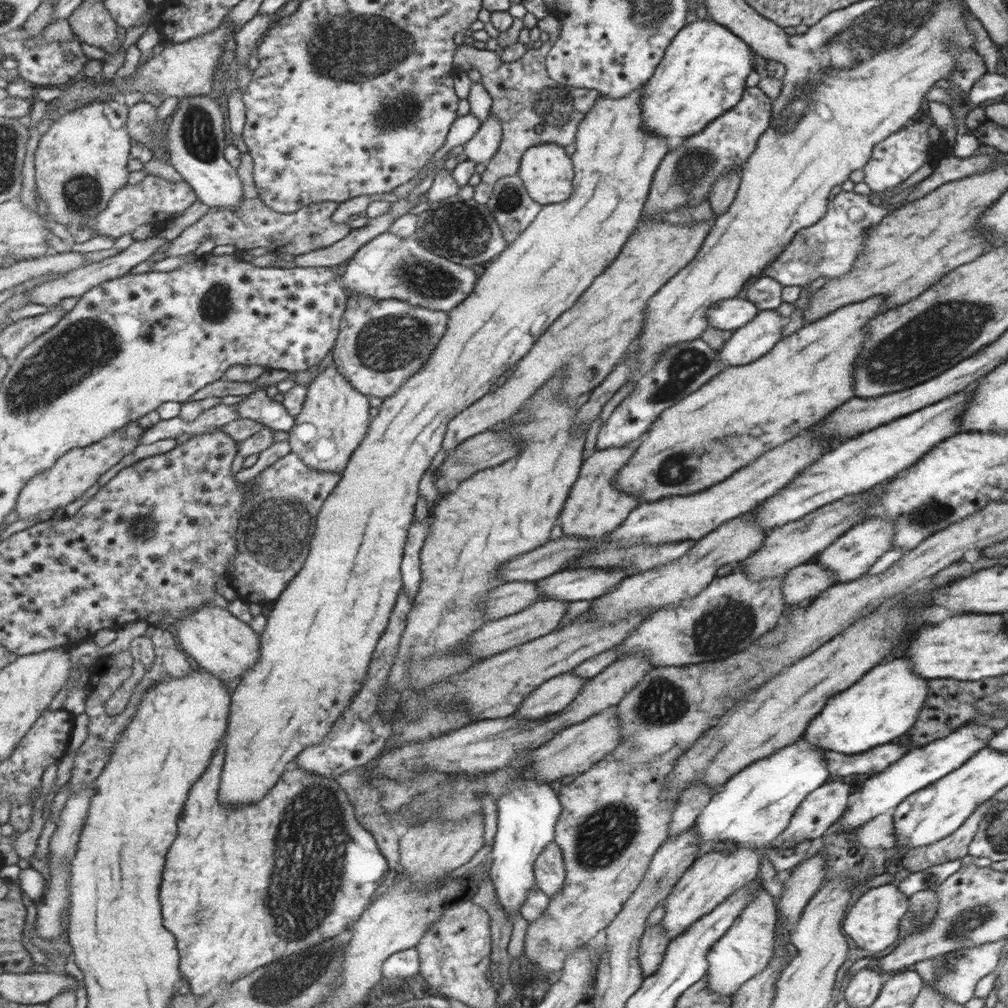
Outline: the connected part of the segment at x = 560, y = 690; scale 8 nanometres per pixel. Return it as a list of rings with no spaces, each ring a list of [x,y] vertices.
[[[570,671],[547,680],[528,696],[513,713],[517,720],[537,720],[563,711],[582,691],[585,680]]]

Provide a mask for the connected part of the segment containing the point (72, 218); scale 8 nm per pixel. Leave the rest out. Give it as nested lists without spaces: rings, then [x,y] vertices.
[[[121,99],[92,102],[55,120],[39,140],[35,152],[36,191],[47,205],[49,216],[58,224],[63,224],[72,234],[81,229],[84,222],[97,218],[99,213],[107,209],[115,192],[123,189],[129,182],[127,164],[129,158],[132,158],[131,142],[142,142],[131,136],[129,120],[133,106],[135,104],[127,107]]]

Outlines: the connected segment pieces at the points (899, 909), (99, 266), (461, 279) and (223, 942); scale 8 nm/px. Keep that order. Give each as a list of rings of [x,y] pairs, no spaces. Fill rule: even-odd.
[[[891,882],[868,889],[860,895],[854,906],[848,911],[842,923],[843,932],[853,940],[857,949],[865,950],[865,952],[879,952],[887,948],[889,944],[895,942],[899,934],[899,922],[910,906],[908,899]]]
[[[154,236],[145,240],[135,241],[132,245],[129,245],[123,252],[119,252],[116,255],[107,257],[106,259],[91,263],[89,265],[83,265],[81,268],[73,268],[71,272],[63,273],[57,278],[52,278],[31,290],[26,292],[25,296],[31,303],[43,304],[43,306],[53,307],[57,306],[63,298],[71,298],[71,296],[82,297],[87,294],[92,288],[107,282],[108,280],[115,280],[122,277],[126,272],[129,272],[131,268],[135,268],[137,264],[145,262],[147,258],[151,258],[153,254],[166,243],[165,238],[158,238]]]
[[[385,232],[353,253],[340,280],[348,295],[404,300],[411,306],[448,313],[470,294],[477,277],[473,270],[427,251],[413,236],[399,239]]]
[[[223,740],[219,744],[219,750],[215,752],[215,756],[211,760],[211,768],[207,767],[199,782],[191,788],[190,797],[182,810],[182,818],[178,822],[180,831],[177,840],[174,840],[166,856],[166,871],[163,875],[164,881],[160,890],[164,924],[167,930],[175,934],[177,940],[179,940],[180,968],[182,974],[188,979],[191,992],[198,997],[205,996],[209,990],[213,990],[217,985],[233,984],[239,979],[245,978],[254,970],[266,964],[271,964],[283,956],[297,954],[309,948],[309,946],[319,944],[321,940],[340,935],[343,930],[347,929],[347,922],[352,922],[353,925],[353,922],[357,920],[357,916],[361,914],[363,906],[369,906],[367,902],[369,902],[373,890],[381,884],[381,880],[387,872],[385,857],[379,852],[375,839],[371,834],[355,822],[353,808],[347,802],[347,792],[341,788],[338,779],[301,770],[297,766],[297,760],[291,762],[291,768],[283,774],[283,780],[279,780],[279,784],[267,794],[267,798],[263,798],[255,804],[239,805],[237,808],[223,806],[223,802],[219,800],[219,784],[221,784],[221,774],[223,774],[223,764],[225,764],[225,746],[227,744]],[[301,842],[305,842],[307,852],[301,852]],[[309,850],[313,850],[315,856],[311,856]]]

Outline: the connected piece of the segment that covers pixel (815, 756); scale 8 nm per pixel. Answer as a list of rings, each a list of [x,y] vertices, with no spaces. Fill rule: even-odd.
[[[802,737],[788,744],[786,747],[781,747],[777,751],[773,751],[765,758],[755,760],[754,763],[748,764],[743,770],[730,776],[721,788],[713,791],[709,803],[702,808],[702,812],[700,812],[693,824],[696,835],[698,836],[698,838],[694,840],[698,844],[698,852],[694,860],[697,859],[699,855],[711,851],[712,844],[715,844],[715,842],[732,842],[735,845],[743,845],[749,848],[764,848],[764,854],[762,858],[760,858],[757,877],[759,877],[763,889],[771,895],[773,906],[778,912],[776,904],[781,895],[782,884],[775,875],[775,869],[768,861],[766,850],[771,842],[783,832],[787,823],[790,822],[791,815],[797,810],[797,806],[802,803],[811,792],[821,787],[823,780],[827,780],[829,774],[827,774],[828,770],[826,760],[824,759],[824,751],[827,750],[823,750],[819,745],[811,744],[809,741],[805,740],[805,737]]]

